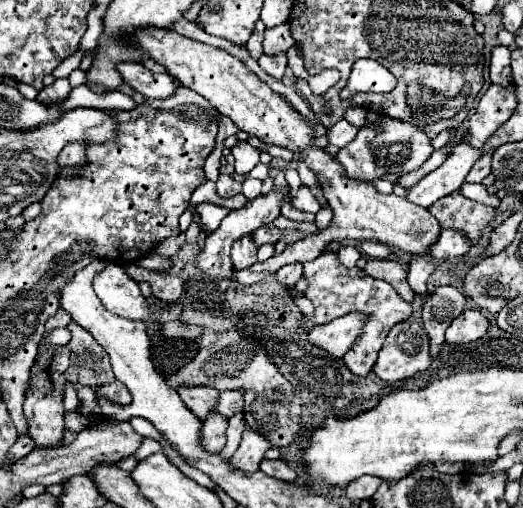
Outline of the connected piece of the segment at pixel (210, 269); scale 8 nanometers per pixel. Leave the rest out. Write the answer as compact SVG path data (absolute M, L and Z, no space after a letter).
M270 192L268 196L258 196L254 198L252 202L248 202L244 208L240 210L232 210L220 224L218 230L210 232L208 238L206 238L206 244L204 244L204 250L196 254L196 266L214 276L214 278L224 278L224 280L232 280L232 274L234 274L234 266L232 266L232 260L230 260L230 248L232 244L244 236L244 234L250 234L254 232L256 228L264 226L264 224L272 224L274 218L280 214L280 194L278 192Z

